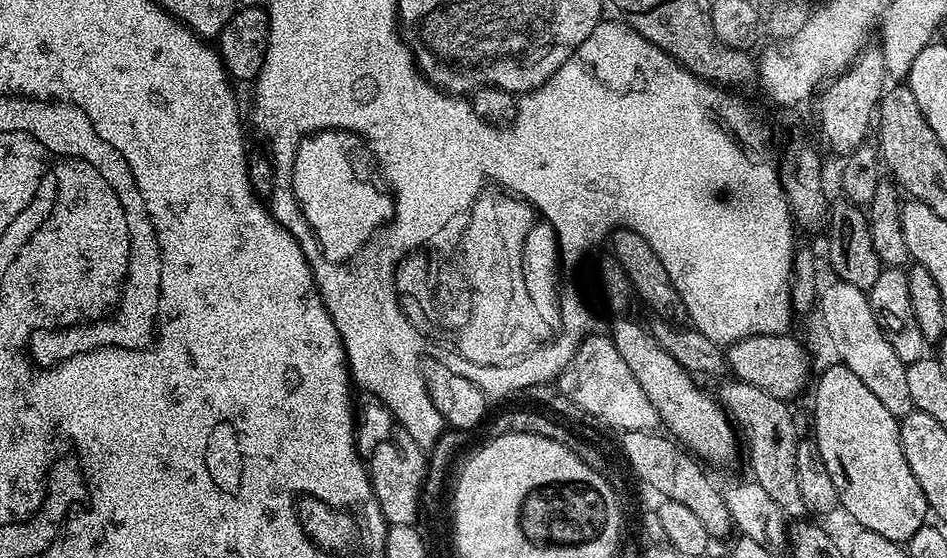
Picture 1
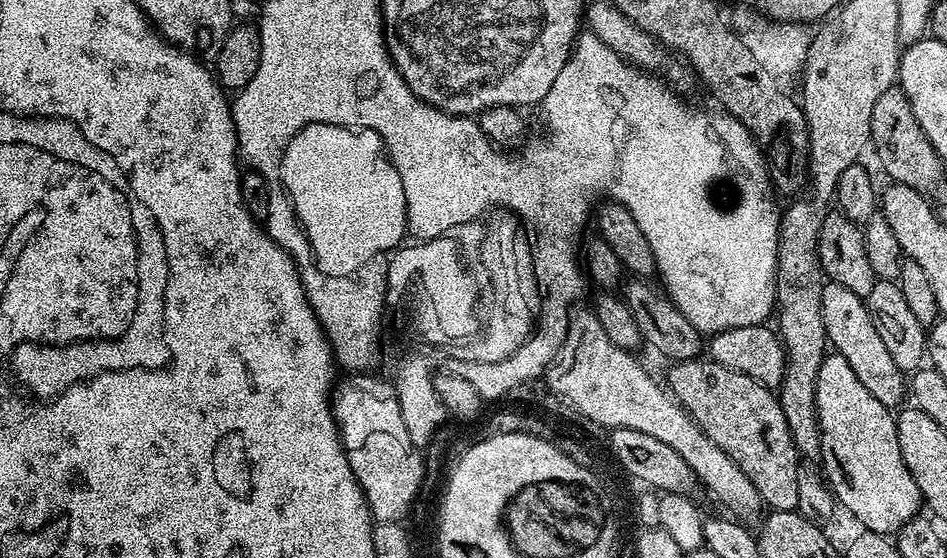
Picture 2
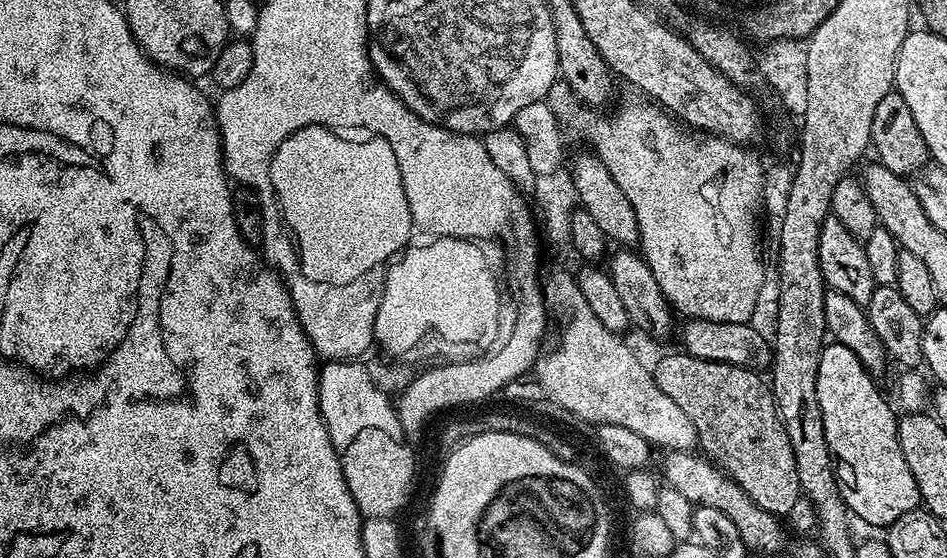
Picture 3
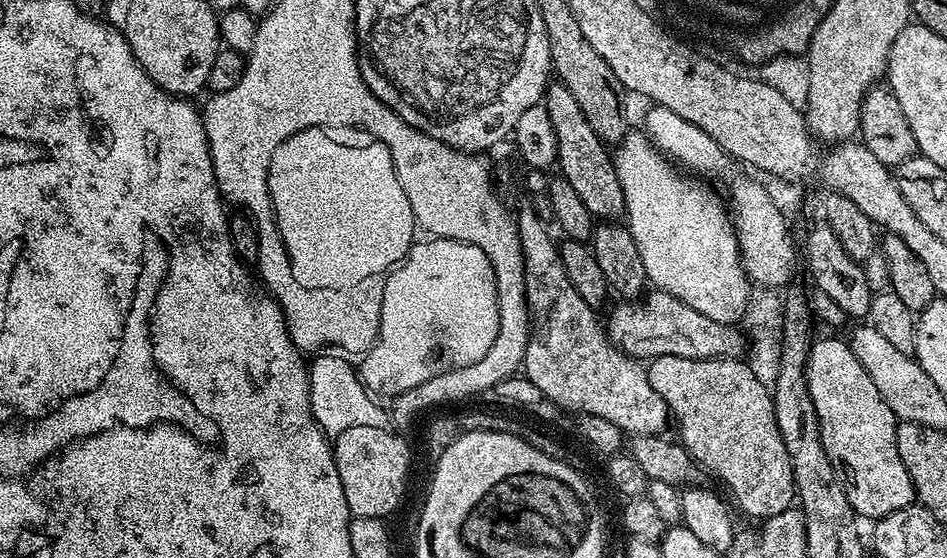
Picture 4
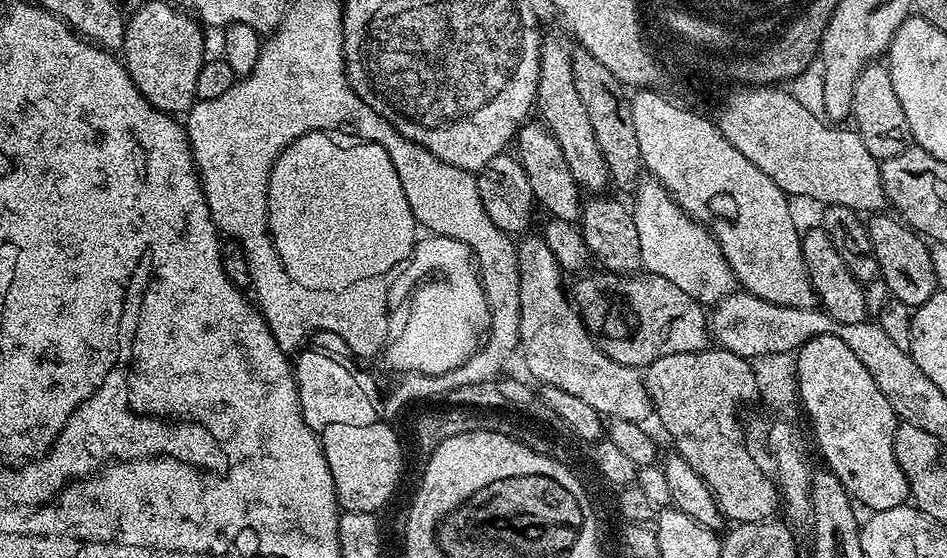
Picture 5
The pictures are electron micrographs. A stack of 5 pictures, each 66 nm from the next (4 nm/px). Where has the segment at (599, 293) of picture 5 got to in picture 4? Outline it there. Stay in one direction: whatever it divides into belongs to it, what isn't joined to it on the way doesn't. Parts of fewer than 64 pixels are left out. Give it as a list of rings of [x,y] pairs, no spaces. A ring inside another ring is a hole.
[[[652,290],[643,298],[628,298],[606,316],[608,339],[627,356],[651,362],[658,356],[698,358],[699,360],[739,360],[746,352],[746,336],[736,324],[714,322],[698,314],[668,292]]]

